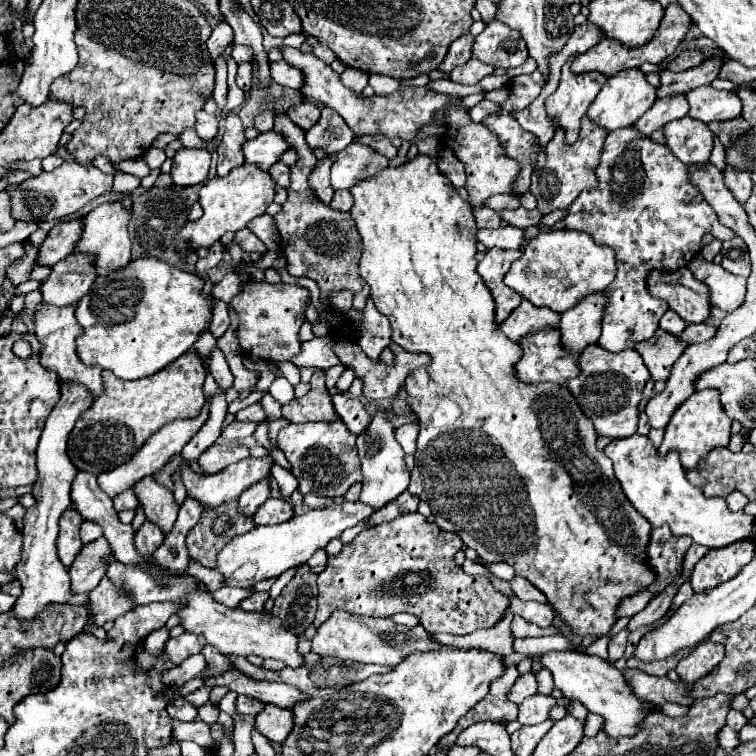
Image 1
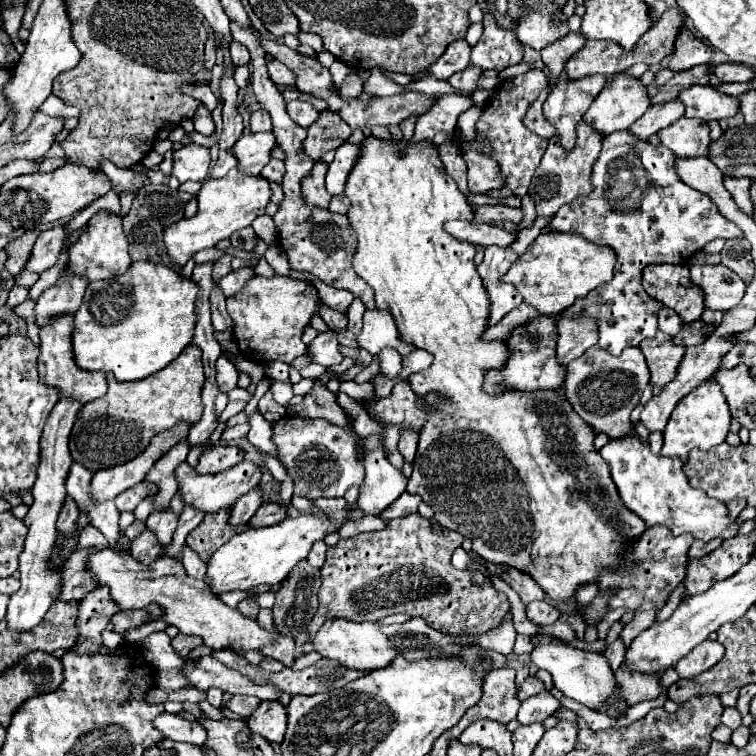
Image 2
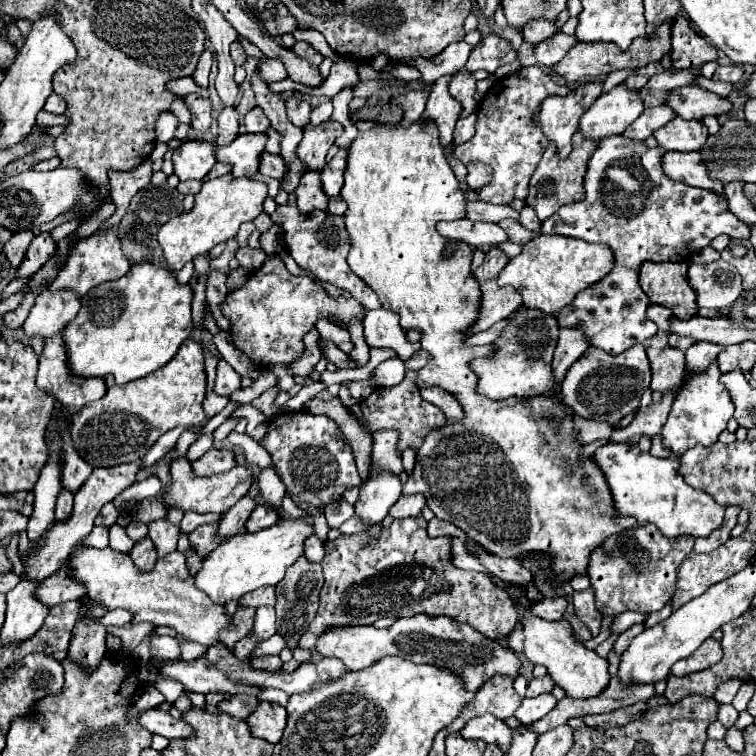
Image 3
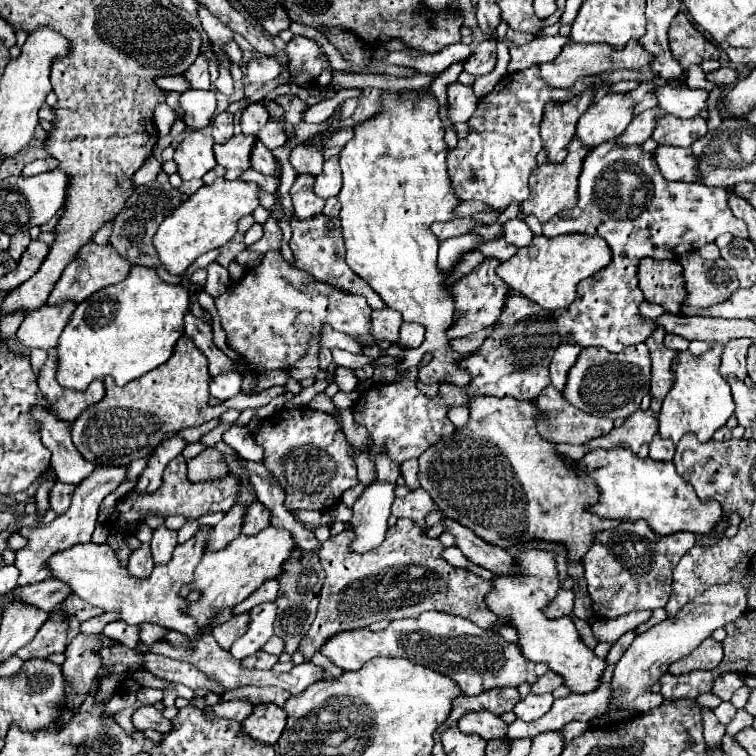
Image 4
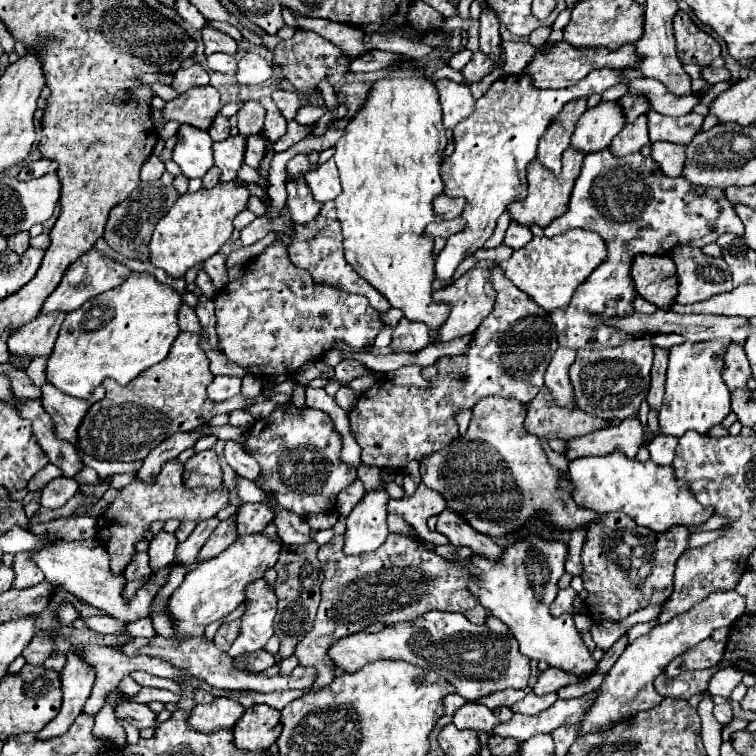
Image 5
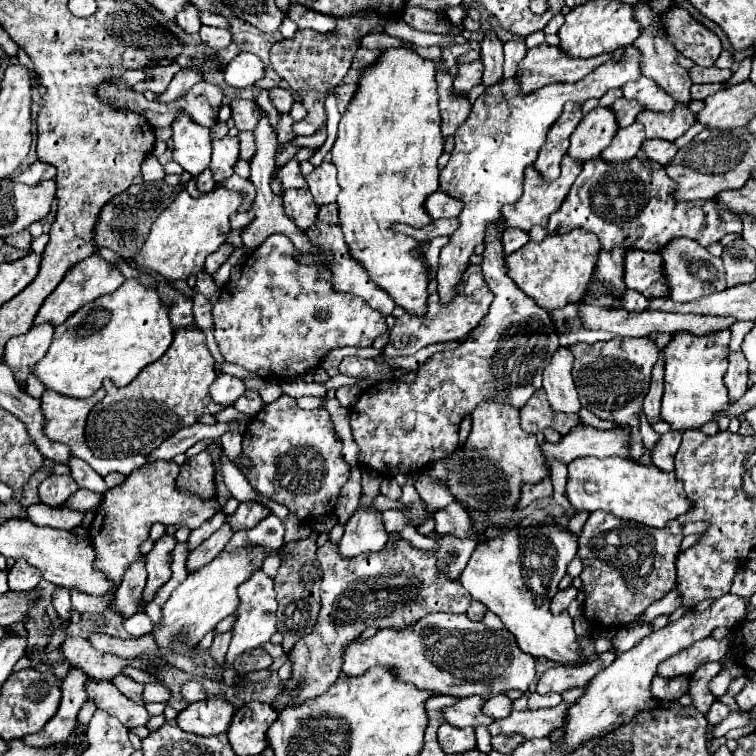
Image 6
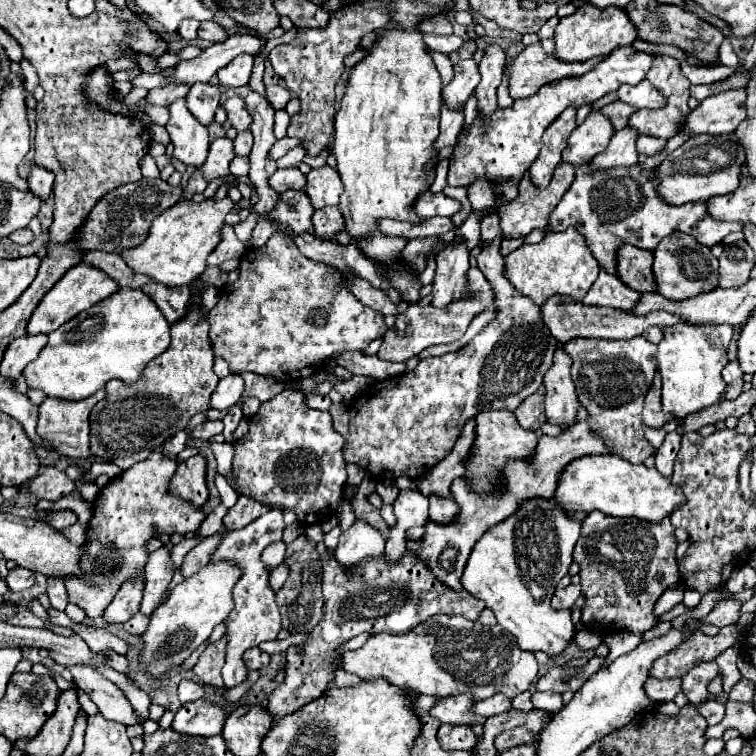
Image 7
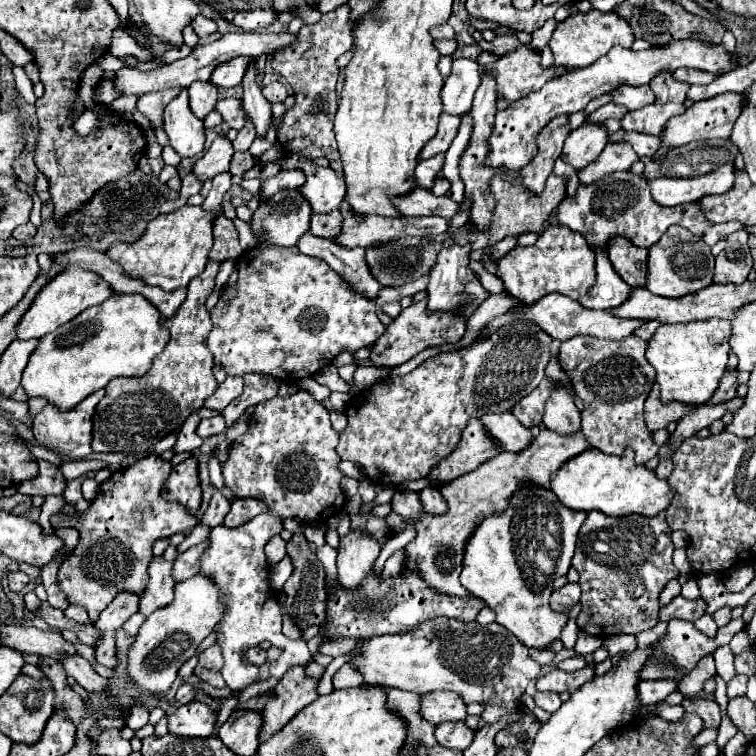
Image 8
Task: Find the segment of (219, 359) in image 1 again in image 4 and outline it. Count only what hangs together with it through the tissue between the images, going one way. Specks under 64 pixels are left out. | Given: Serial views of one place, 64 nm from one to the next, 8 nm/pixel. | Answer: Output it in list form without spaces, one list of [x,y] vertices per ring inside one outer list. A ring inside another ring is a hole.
[[[240,372],[220,374],[220,376],[212,378],[212,382],[210,382],[210,396],[218,398],[218,400],[228,400],[240,392],[240,384],[242,384]]]

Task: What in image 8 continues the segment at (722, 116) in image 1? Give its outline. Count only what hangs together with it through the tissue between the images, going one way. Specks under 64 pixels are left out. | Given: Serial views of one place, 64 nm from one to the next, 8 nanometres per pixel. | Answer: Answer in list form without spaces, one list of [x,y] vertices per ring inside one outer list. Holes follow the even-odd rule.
[[[622,84],[620,88],[616,88],[616,92],[610,92],[610,96],[612,96],[612,102],[626,106],[628,110],[638,110],[654,102],[654,94],[648,86],[634,88],[634,86]]]

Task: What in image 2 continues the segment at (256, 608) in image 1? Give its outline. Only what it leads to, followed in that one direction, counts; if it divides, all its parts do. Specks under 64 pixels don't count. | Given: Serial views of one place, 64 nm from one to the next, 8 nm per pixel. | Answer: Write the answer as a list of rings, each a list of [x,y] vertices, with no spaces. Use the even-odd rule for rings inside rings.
[[[242,600],[240,604],[238,604],[238,612],[242,614],[242,616],[248,616],[248,618],[256,618],[258,616],[258,612],[260,612],[260,606],[254,602],[254,600]]]

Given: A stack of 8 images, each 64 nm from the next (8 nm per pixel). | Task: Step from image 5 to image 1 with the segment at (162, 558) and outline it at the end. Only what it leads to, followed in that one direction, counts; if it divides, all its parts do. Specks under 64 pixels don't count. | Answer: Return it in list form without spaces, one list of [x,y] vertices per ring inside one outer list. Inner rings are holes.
[[[150,476],[142,478],[134,486],[134,490],[136,490],[136,496],[140,500],[140,506],[146,512],[148,522],[160,526],[160,530],[166,536],[168,530],[172,530],[172,524],[176,522],[176,516],[178,516],[178,506],[174,504],[172,492],[158,486]]]

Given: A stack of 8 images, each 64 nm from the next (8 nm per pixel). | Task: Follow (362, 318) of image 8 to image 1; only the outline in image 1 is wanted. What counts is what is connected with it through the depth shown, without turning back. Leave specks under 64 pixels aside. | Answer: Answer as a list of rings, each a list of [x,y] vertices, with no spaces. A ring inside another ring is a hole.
[[[248,282],[242,292],[232,298],[232,308],[240,318],[238,342],[246,356],[258,360],[292,360],[300,354],[302,342],[298,340],[300,326],[306,320],[306,308],[310,302],[310,292],[298,284],[268,284],[268,282]]]

